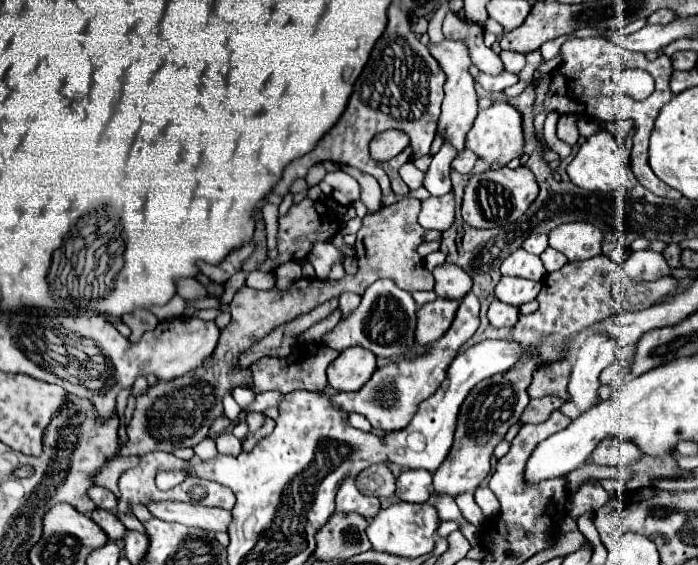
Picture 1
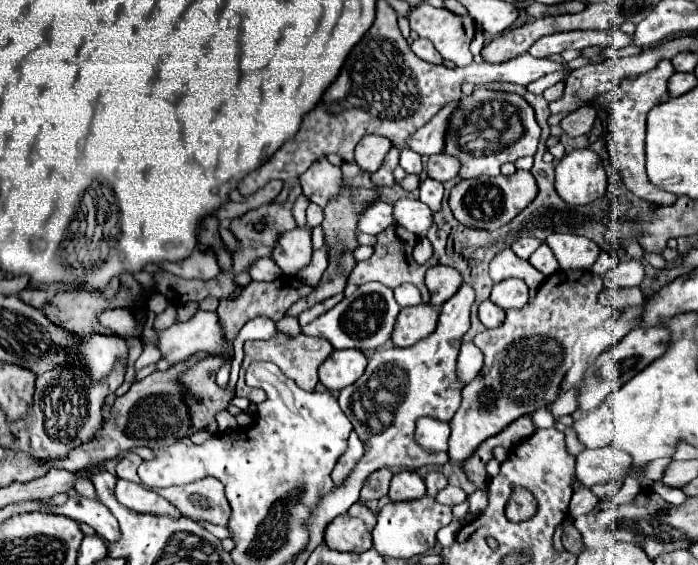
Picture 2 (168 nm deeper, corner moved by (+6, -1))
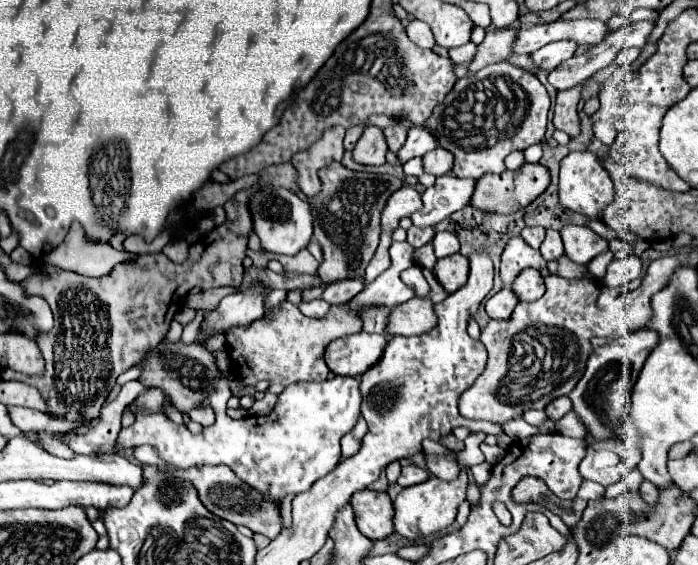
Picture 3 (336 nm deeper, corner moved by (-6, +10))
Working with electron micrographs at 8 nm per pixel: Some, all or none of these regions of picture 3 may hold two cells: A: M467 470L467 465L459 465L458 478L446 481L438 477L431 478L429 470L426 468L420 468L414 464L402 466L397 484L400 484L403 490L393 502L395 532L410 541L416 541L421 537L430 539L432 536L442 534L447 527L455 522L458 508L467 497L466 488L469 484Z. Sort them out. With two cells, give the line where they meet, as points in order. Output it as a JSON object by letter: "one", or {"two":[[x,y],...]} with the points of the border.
{"A":{"two":[[430,478],[416,484],[403,488]]}}

